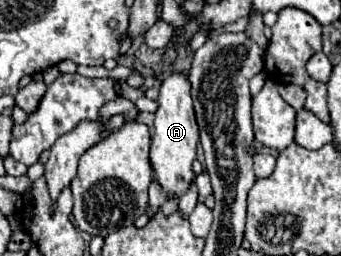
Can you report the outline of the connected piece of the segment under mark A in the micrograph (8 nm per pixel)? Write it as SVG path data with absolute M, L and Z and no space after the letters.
M171 73L165 77L161 83L161 93L157 99L157 113L155 113L155 133L151 141L151 165L153 165L153 175L167 191L171 197L181 197L189 181L195 179L195 173L191 171L191 163L195 159L195 149L199 143L199 129L195 121L195 111L193 111L193 101L191 101L191 83L187 75L183 73Z

